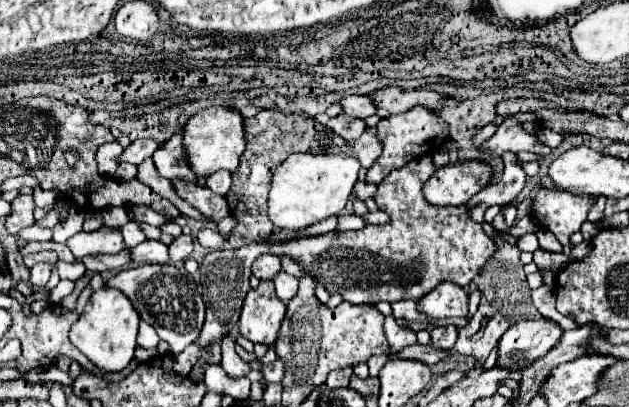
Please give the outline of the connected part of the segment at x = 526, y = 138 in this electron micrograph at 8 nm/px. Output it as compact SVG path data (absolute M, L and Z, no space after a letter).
M508 115L502 125L498 127L496 135L490 137L484 145L484 151L490 151L490 153L496 153L496 155L502 155L504 151L514 151L514 153L520 153L520 151L534 151L538 155L550 155L550 147L540 143L538 137L530 131L524 129L524 125Z

